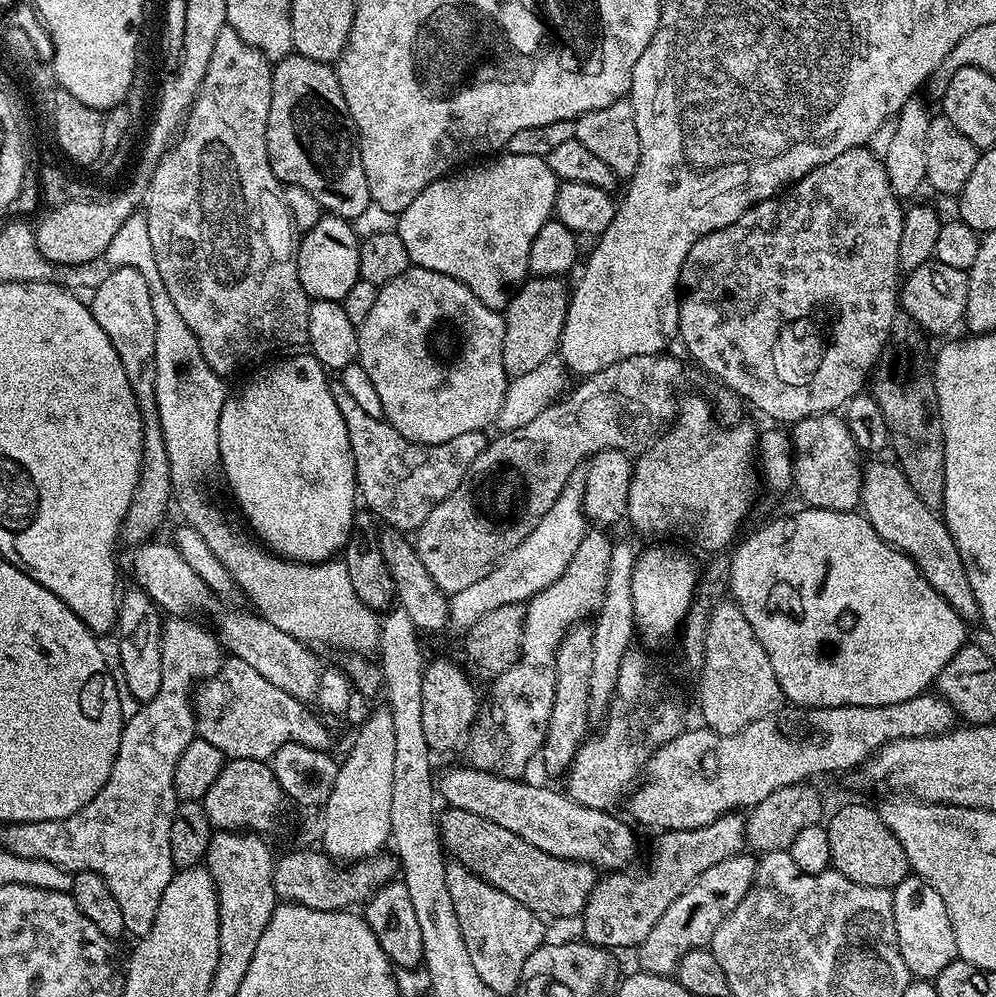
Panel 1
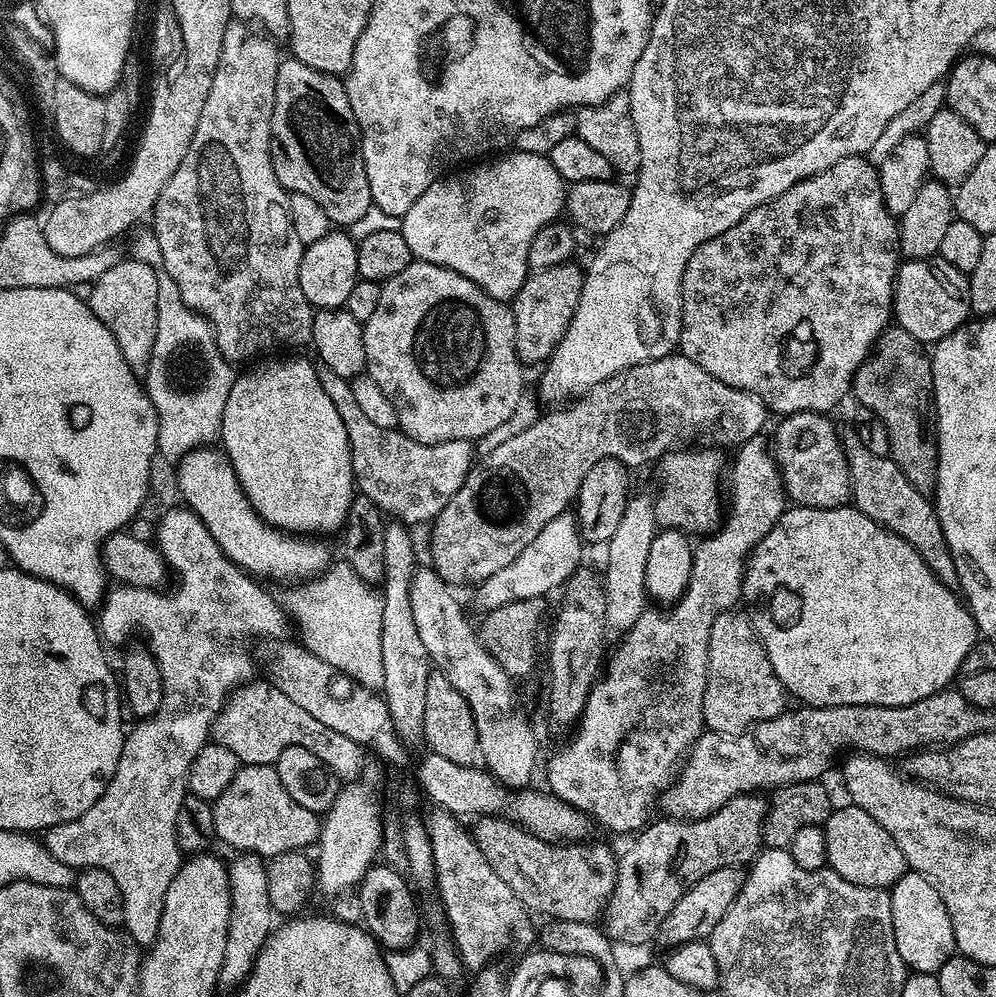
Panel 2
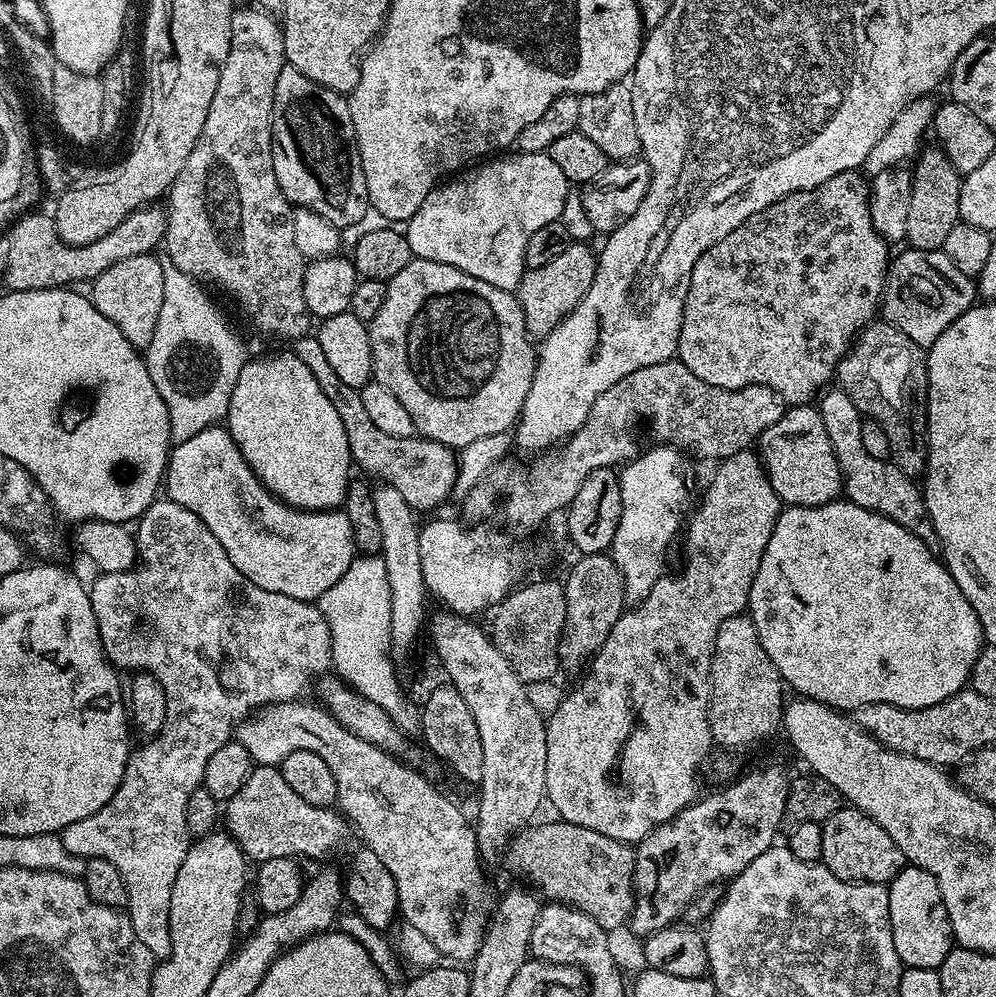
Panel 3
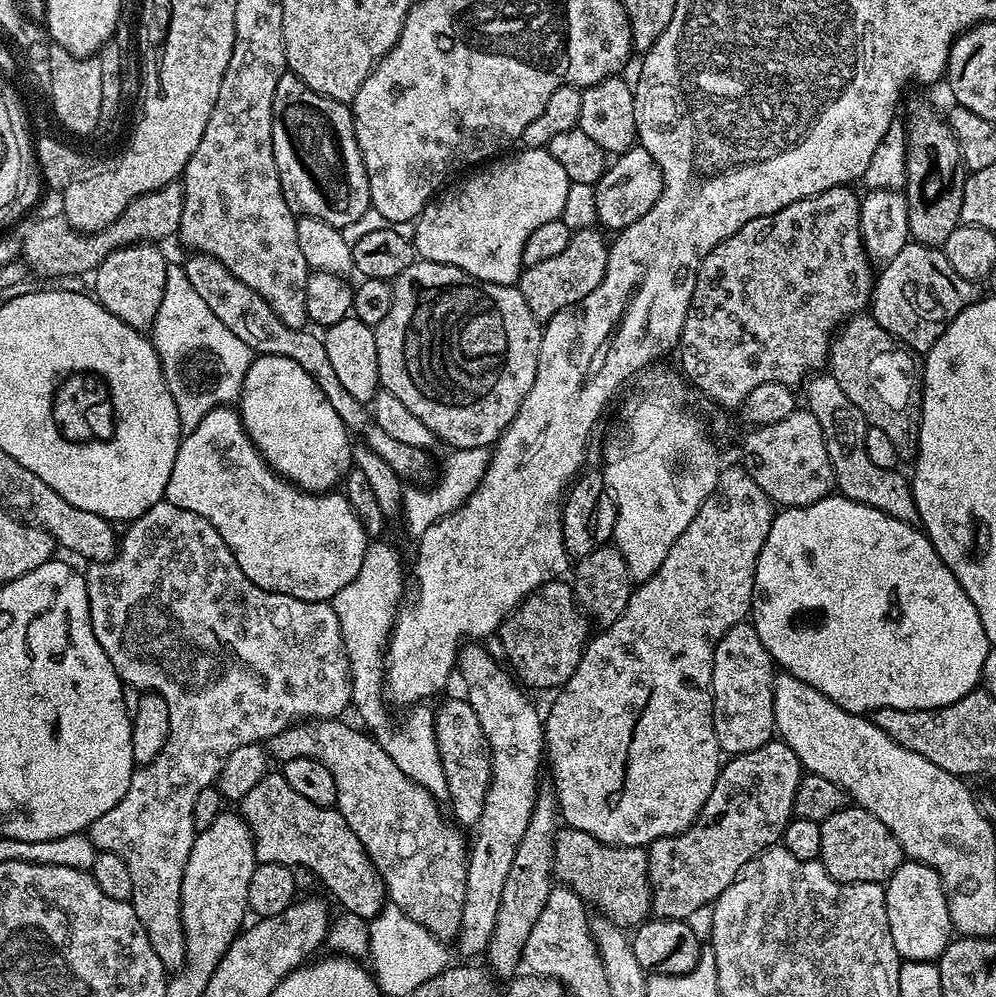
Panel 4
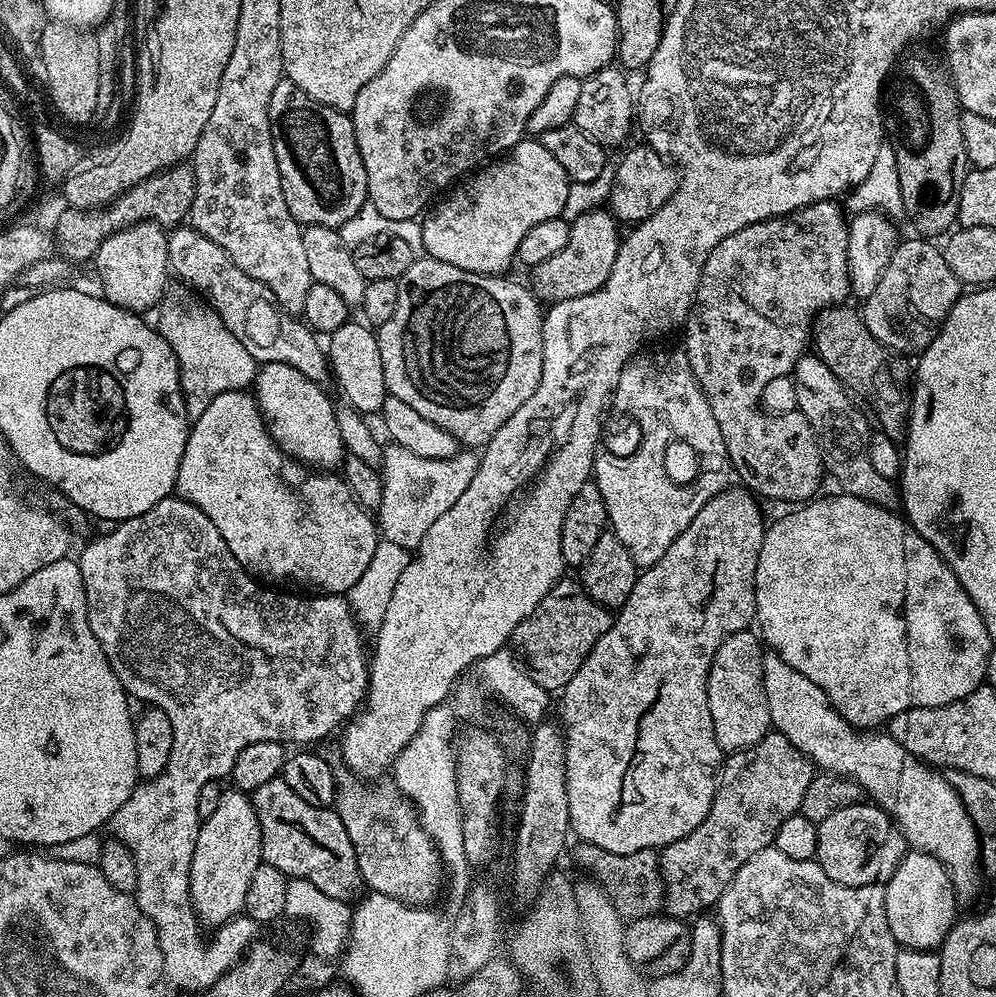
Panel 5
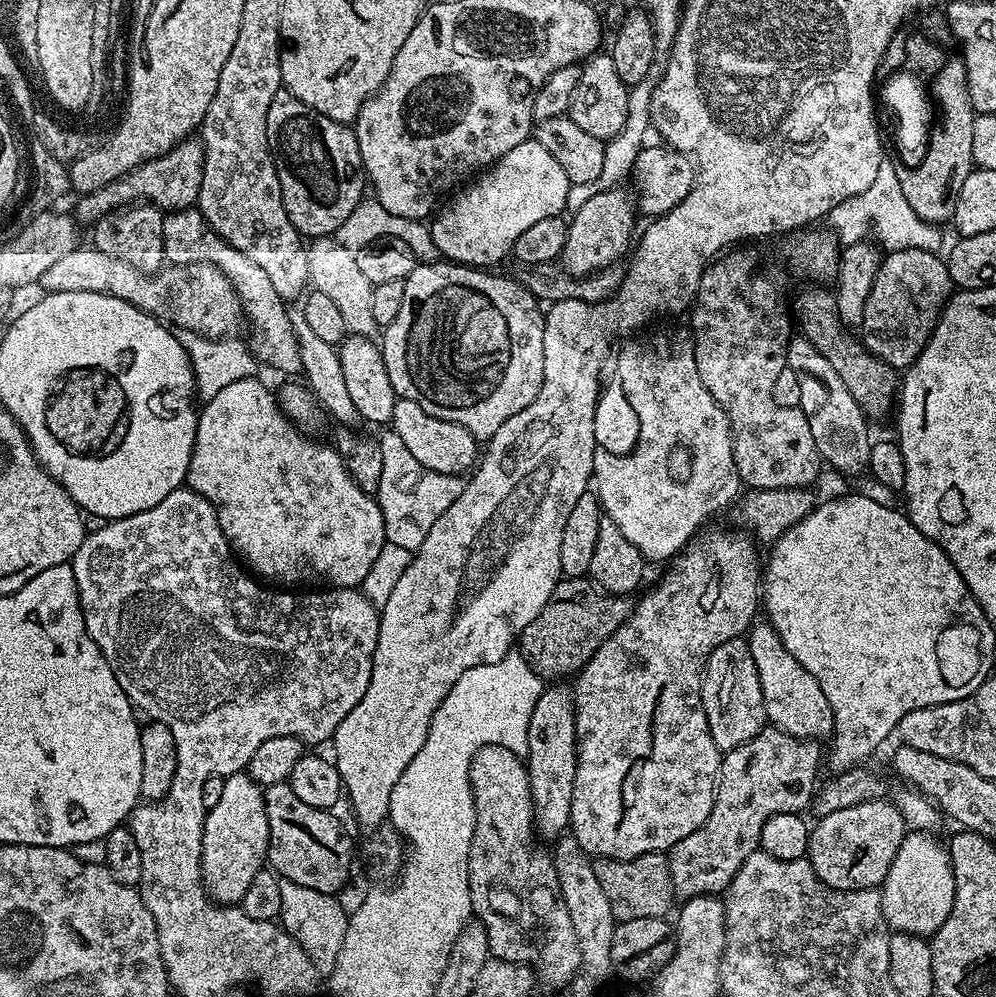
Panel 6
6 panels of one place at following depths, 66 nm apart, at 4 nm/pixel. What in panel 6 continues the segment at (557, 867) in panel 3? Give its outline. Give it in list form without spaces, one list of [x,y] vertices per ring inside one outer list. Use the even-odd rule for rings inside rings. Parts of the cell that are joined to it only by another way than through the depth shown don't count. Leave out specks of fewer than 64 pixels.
[[[651,852],[633,860],[597,859],[595,865],[598,878],[606,890],[606,898],[610,898],[610,910],[616,915],[617,921],[669,915],[672,900],[675,901],[677,895],[665,853]]]

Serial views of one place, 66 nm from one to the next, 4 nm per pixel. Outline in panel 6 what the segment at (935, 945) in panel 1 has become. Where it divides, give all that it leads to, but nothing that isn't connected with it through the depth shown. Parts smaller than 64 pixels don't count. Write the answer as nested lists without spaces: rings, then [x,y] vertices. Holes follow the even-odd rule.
[[[909,831],[904,837],[902,846],[898,846],[898,854],[894,854],[894,862],[890,862],[890,870],[879,893],[882,898],[884,917],[892,932],[909,932],[915,936],[930,938],[939,930],[942,922],[950,918],[956,893],[952,858],[947,847],[943,843],[939,844],[934,837],[935,835],[927,832]]]

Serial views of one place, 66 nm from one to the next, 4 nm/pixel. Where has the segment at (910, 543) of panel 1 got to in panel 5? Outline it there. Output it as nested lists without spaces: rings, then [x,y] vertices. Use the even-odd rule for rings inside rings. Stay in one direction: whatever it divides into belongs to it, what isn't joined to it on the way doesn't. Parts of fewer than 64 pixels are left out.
[[[815,354],[800,356],[794,369],[794,379],[798,390],[798,411],[810,422],[820,447],[820,457],[824,459],[824,470],[829,477],[836,479],[841,493],[869,500],[879,508],[895,509],[902,496],[893,481],[882,478],[874,466],[870,466],[868,438],[870,425],[868,417],[852,402],[838,378]]]

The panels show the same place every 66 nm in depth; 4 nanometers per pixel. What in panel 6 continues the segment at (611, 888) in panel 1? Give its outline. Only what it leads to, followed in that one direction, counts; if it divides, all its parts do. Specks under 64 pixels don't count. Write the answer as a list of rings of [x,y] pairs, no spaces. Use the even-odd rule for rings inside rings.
[[[766,726],[758,734],[754,734],[754,738],[750,738],[750,742],[742,742],[742,746],[738,746],[734,750],[723,753],[720,762],[720,774],[716,781],[716,797],[714,797],[714,806],[710,810],[710,818],[706,818],[706,822],[702,826],[698,826],[698,830],[694,830],[694,834],[686,834],[686,838],[682,838],[682,842],[678,842],[673,846],[673,848],[669,848],[666,853],[677,897],[687,898],[690,896],[711,896],[713,894],[723,893],[730,886],[734,874],[738,874],[742,862],[746,862],[746,858],[750,858],[750,854],[754,854],[758,851],[760,847],[762,826],[766,826],[766,818],[770,818],[774,814],[782,814],[783,812],[803,813],[805,809],[811,805],[812,793],[815,792],[818,787],[816,771],[818,771],[819,768],[822,768],[822,760],[820,764],[820,748],[816,744],[819,743],[817,743],[815,739],[797,738],[790,734],[786,734],[781,728]]]

